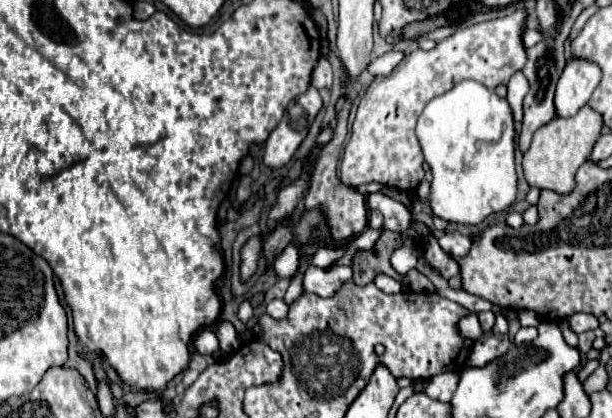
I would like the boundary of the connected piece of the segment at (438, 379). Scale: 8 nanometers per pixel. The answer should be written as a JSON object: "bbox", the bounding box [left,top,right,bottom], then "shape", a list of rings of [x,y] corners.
{"bbox":[426,372,458,402],"shape":[[[444,372],[440,376],[434,376],[428,380],[428,386],[426,386],[426,394],[434,400],[440,400],[440,402],[450,402],[450,398],[454,396],[454,390],[458,386],[458,374],[456,372]]]}

